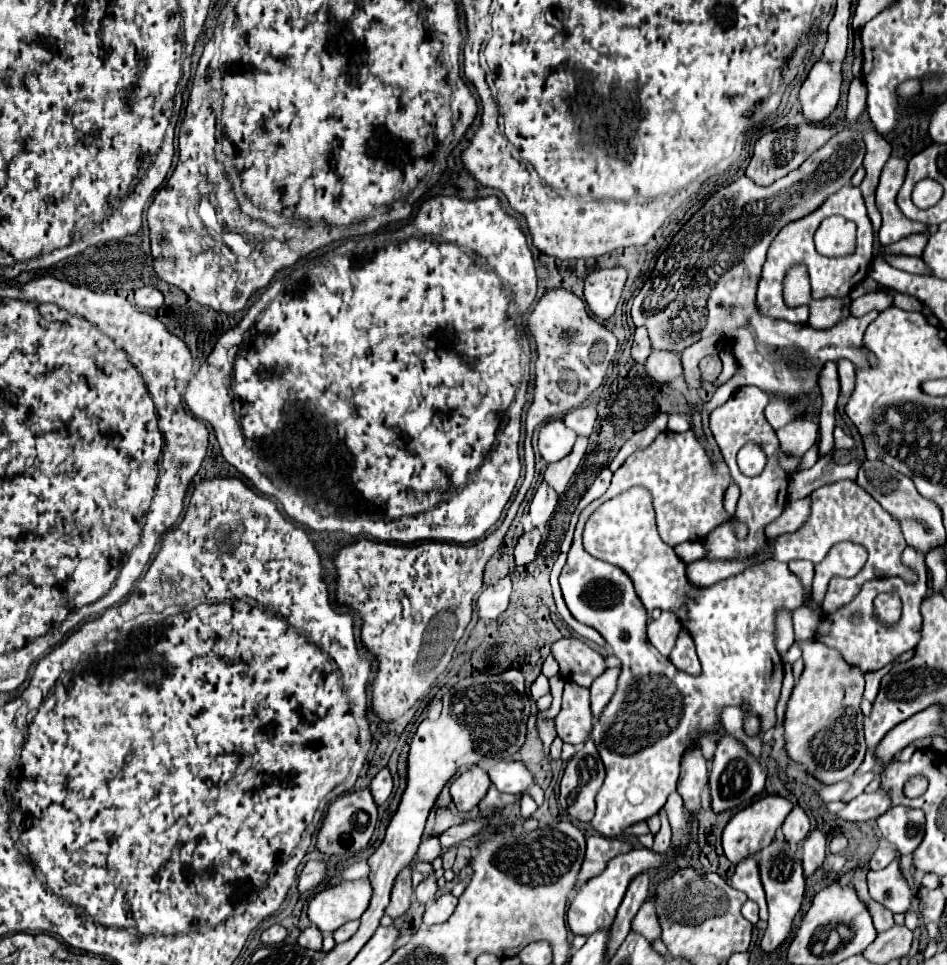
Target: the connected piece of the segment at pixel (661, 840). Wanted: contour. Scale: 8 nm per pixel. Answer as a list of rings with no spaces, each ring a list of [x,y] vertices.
[[[662,808],[659,812],[660,820],[661,820],[661,828],[660,832],[654,836],[654,844],[652,849],[658,853],[666,852],[666,848],[668,848],[668,842],[671,842],[671,826],[668,824],[667,814]]]

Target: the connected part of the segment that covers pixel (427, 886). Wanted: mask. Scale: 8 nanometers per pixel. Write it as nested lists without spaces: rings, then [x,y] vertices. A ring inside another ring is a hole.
[[[428,876],[426,880],[422,880],[418,886],[416,886],[416,898],[420,904],[430,904],[434,900],[434,894],[436,894],[438,886],[436,886],[436,878],[434,876]]]

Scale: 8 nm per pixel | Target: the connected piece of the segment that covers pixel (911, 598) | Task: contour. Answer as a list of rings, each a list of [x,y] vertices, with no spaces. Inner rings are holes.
[[[910,546],[902,552],[902,562],[908,564],[908,568],[912,568],[918,574],[916,584],[900,580],[900,576],[892,576],[892,580],[888,580],[888,578],[868,580],[868,582],[864,582],[860,594],[846,608],[838,610],[836,614],[822,612],[822,620],[816,630],[816,640],[838,650],[850,666],[858,666],[862,672],[874,672],[874,670],[894,662],[894,658],[898,654],[902,654],[906,650],[914,650],[916,644],[920,642],[920,630],[922,630],[920,604],[927,595],[929,570],[925,563],[925,554],[920,554],[920,550],[910,548]],[[890,590],[900,594],[900,598],[902,598],[902,620],[892,628],[884,628],[874,617],[873,600],[880,592],[890,592]],[[854,614],[860,614],[860,624],[850,622],[850,616],[854,616]]]

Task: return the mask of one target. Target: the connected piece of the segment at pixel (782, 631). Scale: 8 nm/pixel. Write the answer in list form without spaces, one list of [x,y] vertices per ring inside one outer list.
[[[780,608],[780,612],[776,612],[776,650],[780,654],[784,654],[792,644],[794,644],[792,614],[784,612],[784,608]]]

